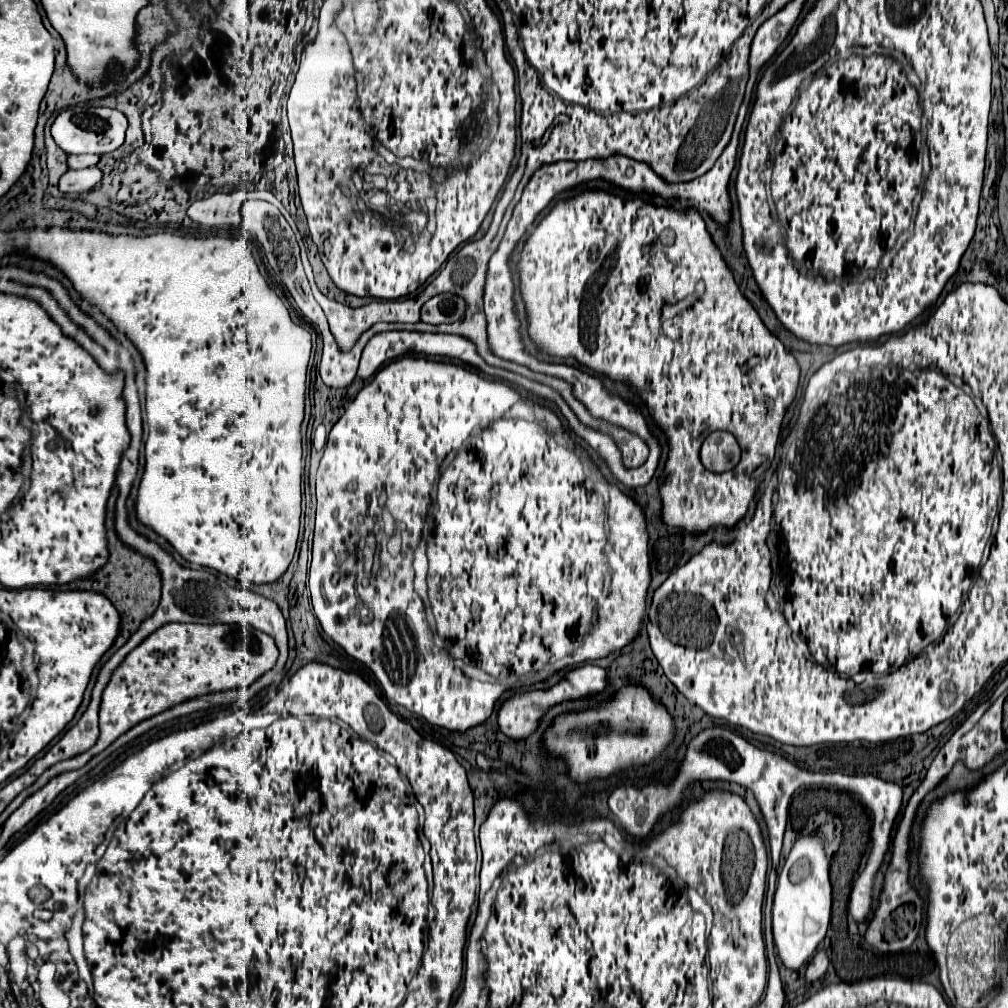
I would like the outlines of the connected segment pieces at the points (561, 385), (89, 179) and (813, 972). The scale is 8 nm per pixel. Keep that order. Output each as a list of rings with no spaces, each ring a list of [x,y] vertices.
[[[543,375],[543,379],[537,379],[537,383],[543,383],[543,385],[549,385],[551,389],[555,389],[555,391],[565,399],[565,403],[573,409],[573,413],[577,415],[577,419],[579,419],[583,425],[587,425],[587,427],[591,427],[591,429],[595,429],[595,431],[601,431],[601,433],[605,433],[605,435],[609,435],[609,437],[615,441],[615,445],[619,447],[623,465],[625,465],[627,469],[635,469],[635,467],[639,467],[639,465],[647,459],[649,449],[647,449],[647,445],[645,445],[637,435],[633,435],[633,433],[629,433],[629,431],[625,431],[625,429],[617,429],[617,427],[613,427],[613,425],[609,425],[609,423],[605,423],[605,421],[593,419],[593,417],[587,413],[587,409],[573,397],[571,385],[565,385],[565,381],[553,379],[553,377],[547,377],[547,375]]]
[[[87,167],[79,171],[69,169],[59,179],[59,191],[61,193],[85,193],[85,191],[91,191],[101,181],[101,177],[103,173],[99,167]]]
[[[818,950],[817,955],[815,955],[815,957],[809,961],[809,965],[807,965],[805,983],[813,983],[813,981],[821,979],[821,977],[825,975],[825,971],[827,971],[827,963],[829,963],[829,959],[827,959],[827,955],[825,955],[825,950]]]

